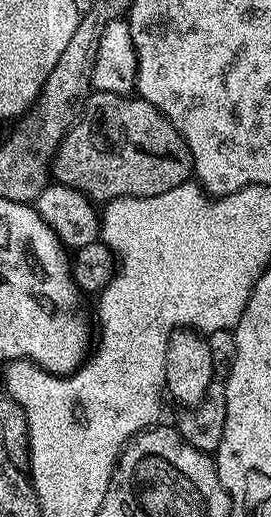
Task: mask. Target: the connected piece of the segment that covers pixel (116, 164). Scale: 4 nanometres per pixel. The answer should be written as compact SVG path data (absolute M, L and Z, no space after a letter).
M91 90L80 116L58 147L52 164L52 179L72 189L82 191L91 201L105 205L111 199L125 195L132 197L156 197L156 193L168 193L176 185L187 182L194 170L184 137L148 101L140 97L127 97L116 93Z

